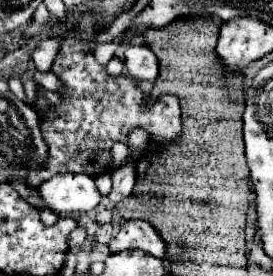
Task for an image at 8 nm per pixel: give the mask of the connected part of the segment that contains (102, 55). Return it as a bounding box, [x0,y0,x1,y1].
[94,39,120,65]

